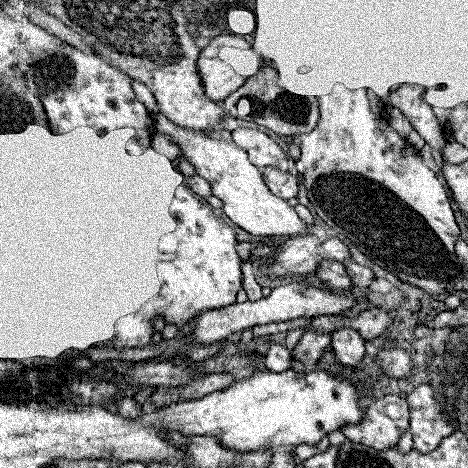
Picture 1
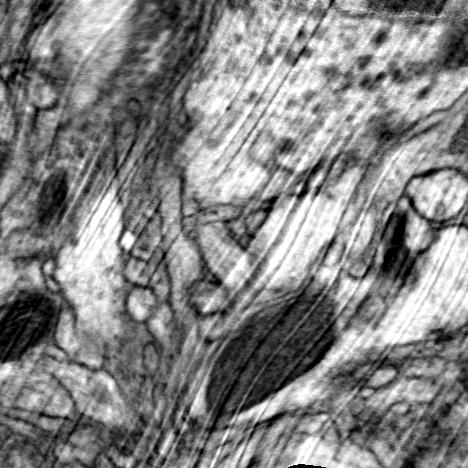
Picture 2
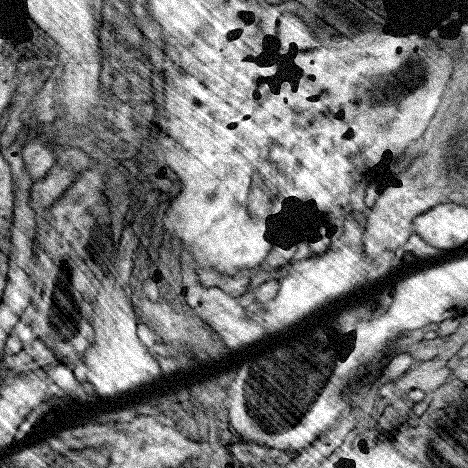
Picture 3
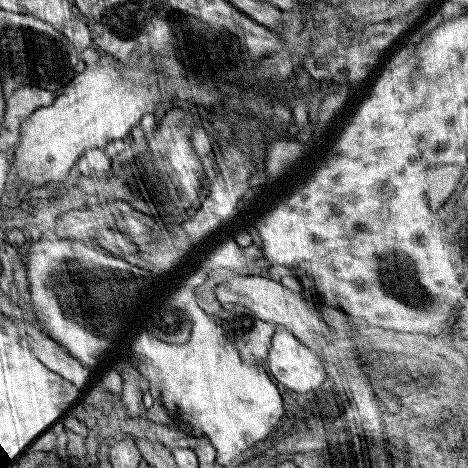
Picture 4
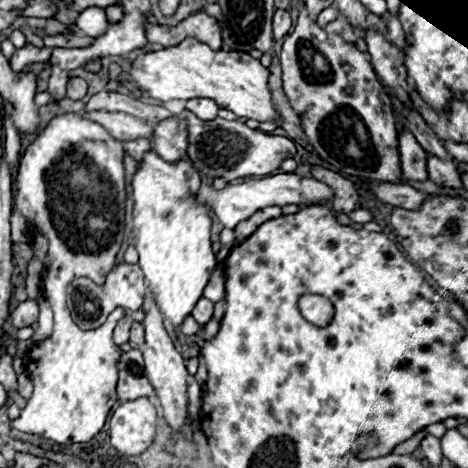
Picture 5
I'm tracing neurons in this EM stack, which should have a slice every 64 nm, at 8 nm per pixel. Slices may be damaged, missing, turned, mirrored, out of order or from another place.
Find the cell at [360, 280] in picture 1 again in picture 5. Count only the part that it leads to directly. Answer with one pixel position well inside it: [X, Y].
[136, 147]

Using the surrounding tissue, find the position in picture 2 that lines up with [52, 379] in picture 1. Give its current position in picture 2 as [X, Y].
[180, 9]

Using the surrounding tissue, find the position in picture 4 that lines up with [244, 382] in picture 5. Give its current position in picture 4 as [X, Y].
[309, 244]

